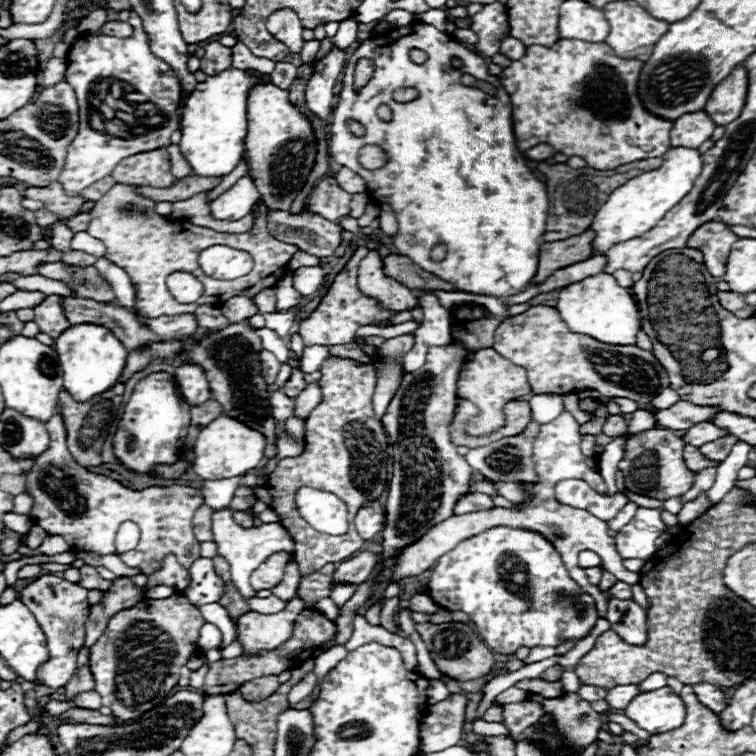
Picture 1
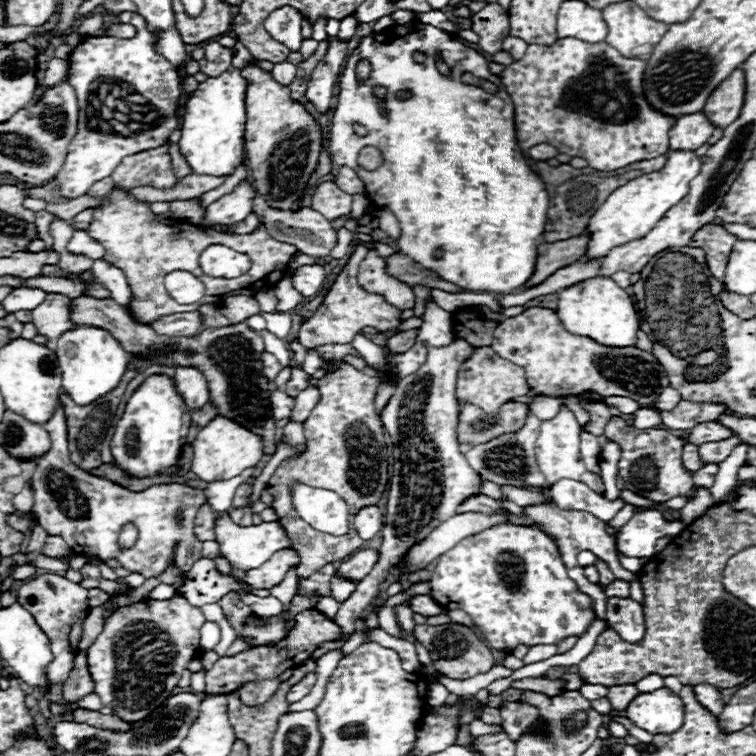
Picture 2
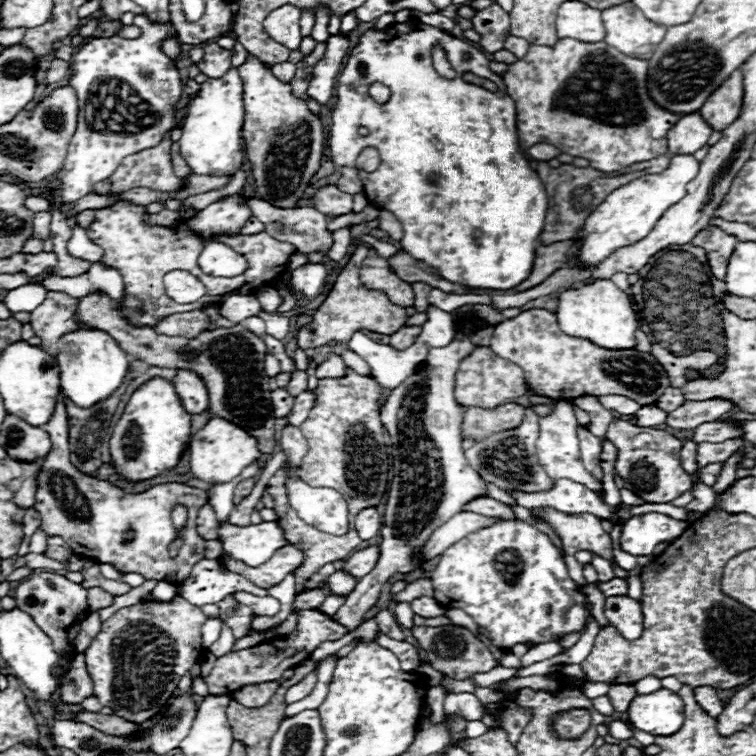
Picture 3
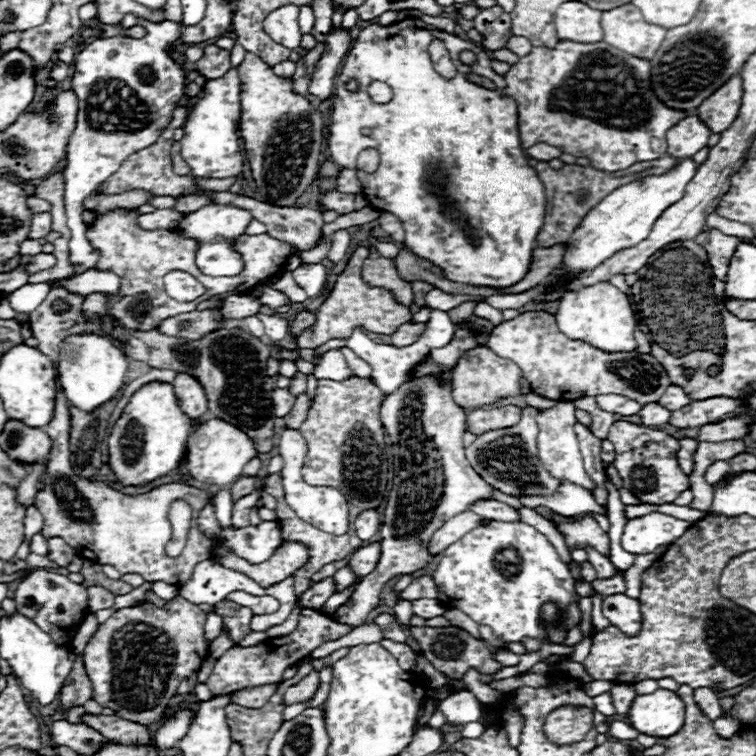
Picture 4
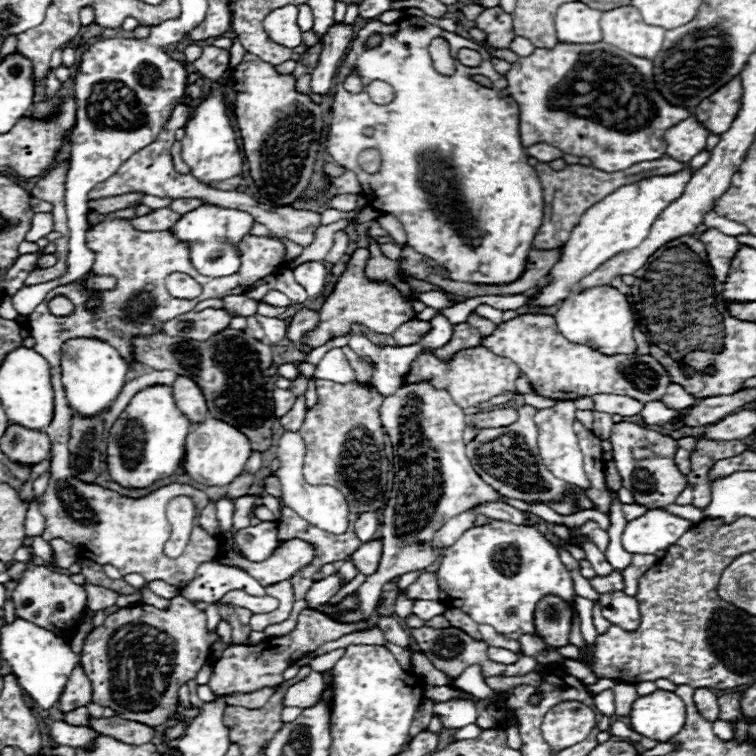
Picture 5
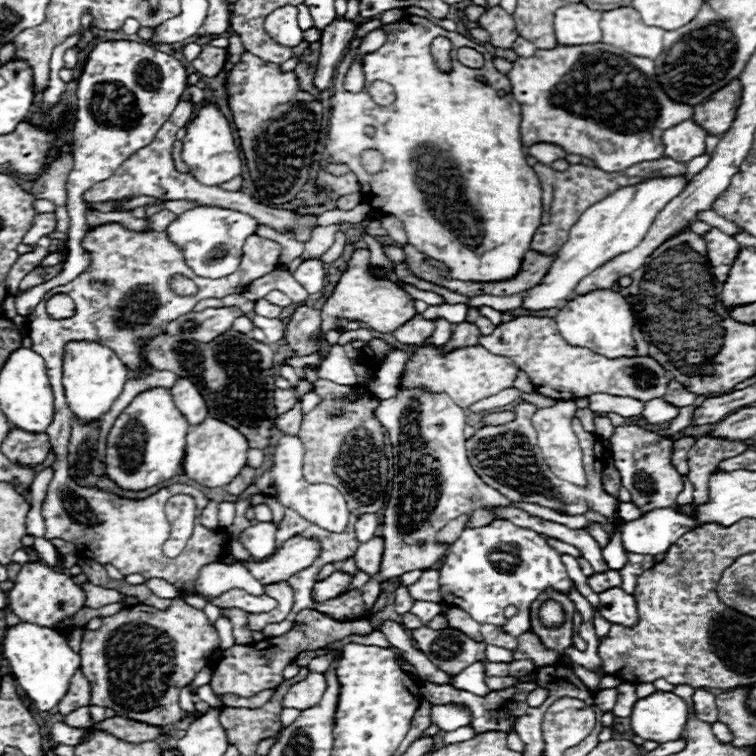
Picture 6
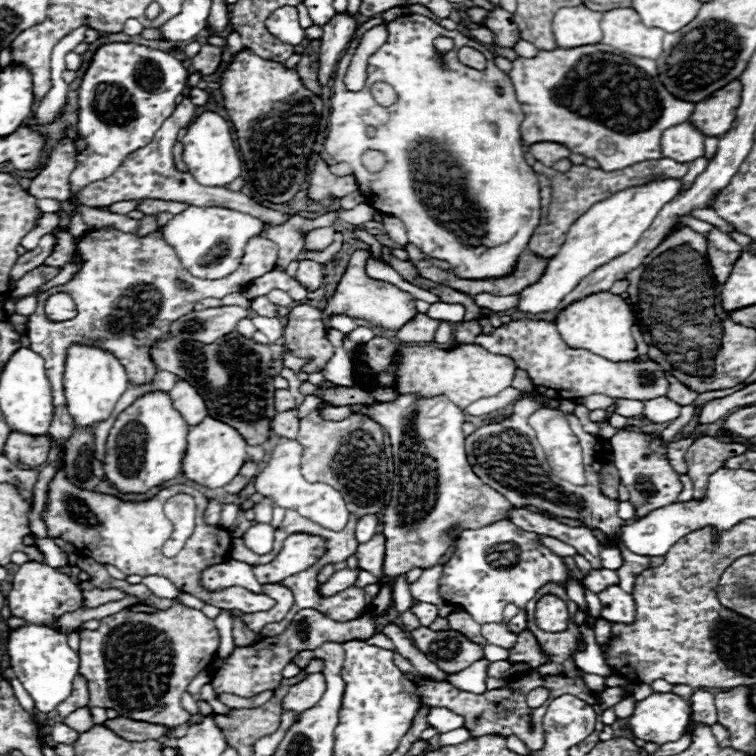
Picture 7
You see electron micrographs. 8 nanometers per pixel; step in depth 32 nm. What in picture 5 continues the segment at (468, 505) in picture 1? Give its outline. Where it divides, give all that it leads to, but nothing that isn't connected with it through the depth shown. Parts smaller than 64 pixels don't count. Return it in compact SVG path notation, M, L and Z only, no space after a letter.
M488 504L488 506L478 506L478 512L490 516L492 520L506 520L506 522L514 522L514 524L528 524L526 516L522 510L516 510L508 504Z

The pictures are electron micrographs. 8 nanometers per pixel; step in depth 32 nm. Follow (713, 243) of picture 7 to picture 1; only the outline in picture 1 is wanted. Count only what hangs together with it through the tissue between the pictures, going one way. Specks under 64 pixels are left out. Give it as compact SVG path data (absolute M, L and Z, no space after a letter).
M706 222L692 234L688 240L688 248L698 248L704 252L704 264L708 266L710 274L716 278L722 278L726 272L728 254L732 250L732 244L738 240L736 234L728 230L722 222Z

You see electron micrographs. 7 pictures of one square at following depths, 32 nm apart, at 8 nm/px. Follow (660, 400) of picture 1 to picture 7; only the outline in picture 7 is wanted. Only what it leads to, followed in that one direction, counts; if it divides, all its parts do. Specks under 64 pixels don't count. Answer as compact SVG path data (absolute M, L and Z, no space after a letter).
M670 374L666 376L666 380L670 382L670 390L668 390L668 394L666 394L670 400L680 402L682 406L686 406L686 404L692 404L692 402L698 398L698 392L688 390L688 386L684 386L682 382L678 382L678 380L672 378Z

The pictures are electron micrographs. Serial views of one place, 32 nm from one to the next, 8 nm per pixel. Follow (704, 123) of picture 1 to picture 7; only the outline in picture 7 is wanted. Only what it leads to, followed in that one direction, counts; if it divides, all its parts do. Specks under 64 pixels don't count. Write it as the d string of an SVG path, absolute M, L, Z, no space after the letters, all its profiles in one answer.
M688 122L672 126L662 134L662 158L672 158L676 162L692 162L704 156L704 138L698 130L692 130Z

